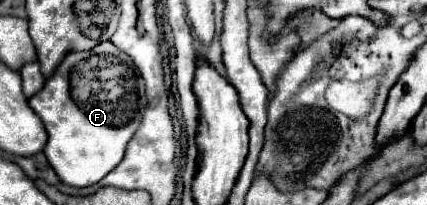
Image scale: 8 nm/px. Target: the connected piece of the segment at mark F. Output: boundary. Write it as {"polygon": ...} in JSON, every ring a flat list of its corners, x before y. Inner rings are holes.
{"polygon":[[111,41,99,43,91,51,67,53,43,89,29,99,49,135,47,151,43,149,43,153,67,185,87,187,101,181,119,165,129,139,141,125,143,107,147,105,143,79,135,67,119,59,129,57],[75,67,79,67,79,79,73,79]]}

